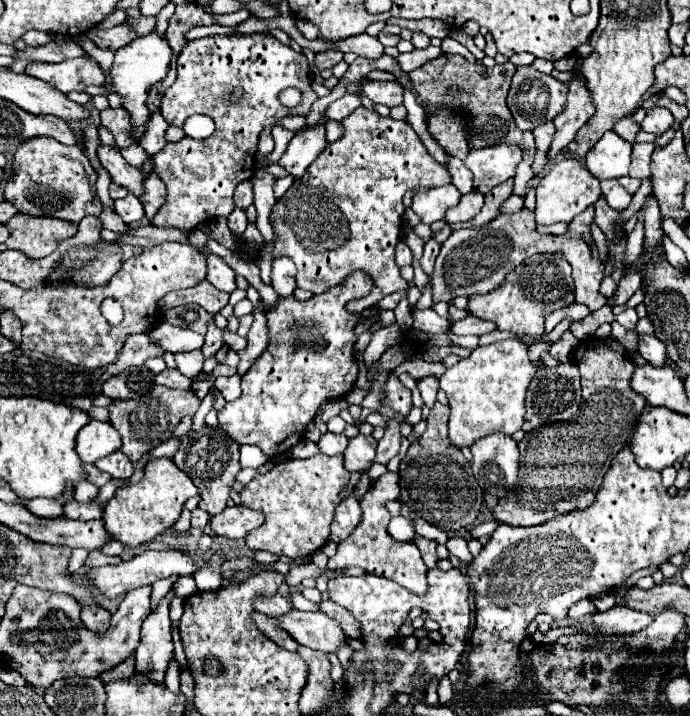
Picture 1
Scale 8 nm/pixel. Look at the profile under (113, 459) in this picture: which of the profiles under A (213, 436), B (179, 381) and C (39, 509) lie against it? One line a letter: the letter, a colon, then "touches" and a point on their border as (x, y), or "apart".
A: apart
B: apart
C: apart

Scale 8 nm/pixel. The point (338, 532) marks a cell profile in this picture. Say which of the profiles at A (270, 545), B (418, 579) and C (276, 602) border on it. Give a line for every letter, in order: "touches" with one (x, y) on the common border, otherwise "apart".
A: touches (332, 520)
B: touches (357, 523)
C: apart

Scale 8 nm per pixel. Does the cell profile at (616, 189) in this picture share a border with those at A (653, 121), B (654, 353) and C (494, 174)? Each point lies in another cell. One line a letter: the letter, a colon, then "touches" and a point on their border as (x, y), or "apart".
A: apart
B: apart
C: apart

